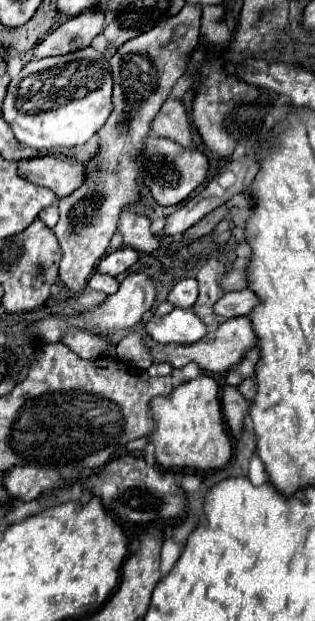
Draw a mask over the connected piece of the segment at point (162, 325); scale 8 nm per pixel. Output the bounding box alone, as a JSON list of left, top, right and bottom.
[145,309,207,343]

